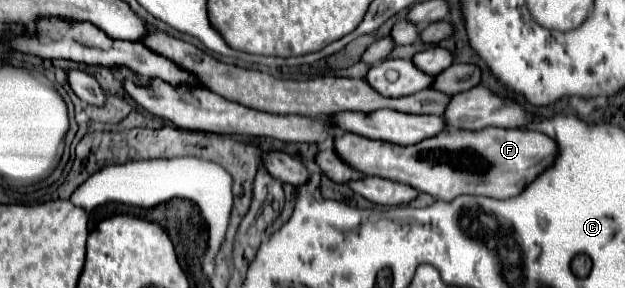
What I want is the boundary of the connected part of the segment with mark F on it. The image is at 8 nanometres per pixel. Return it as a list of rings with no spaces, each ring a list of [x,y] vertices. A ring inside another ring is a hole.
[[[486,127],[482,131],[442,131],[416,145],[402,147],[386,141],[372,141],[356,133],[334,137],[334,151],[352,169],[364,175],[378,175],[406,183],[432,197],[452,201],[458,195],[486,195],[508,199],[532,183],[556,157],[556,143],[538,131]]]

